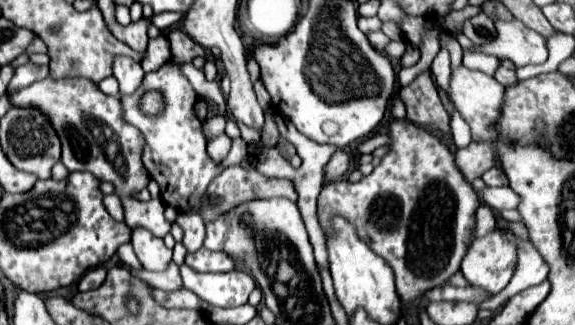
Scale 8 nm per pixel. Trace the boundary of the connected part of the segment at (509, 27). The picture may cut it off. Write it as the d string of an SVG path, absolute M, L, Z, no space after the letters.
M497 20L495 26L497 38L493 44L485 44L477 50L497 58L509 58L515 66L543 64L547 60L547 38L535 30L529 30L521 20Z

